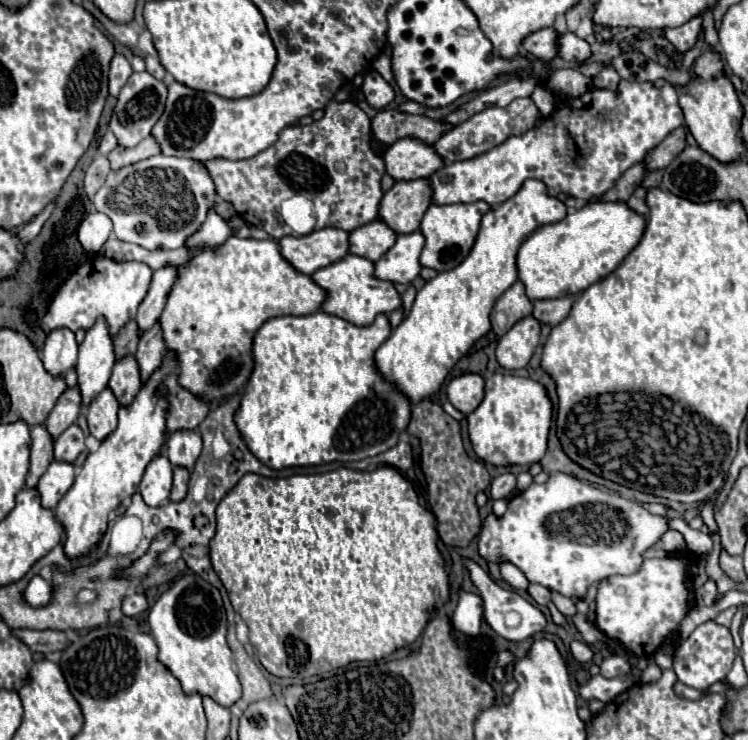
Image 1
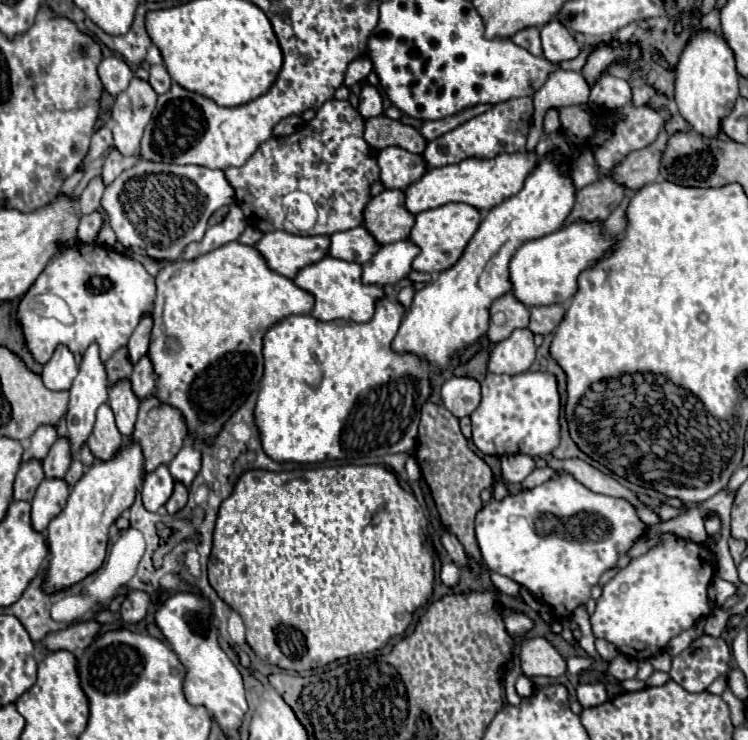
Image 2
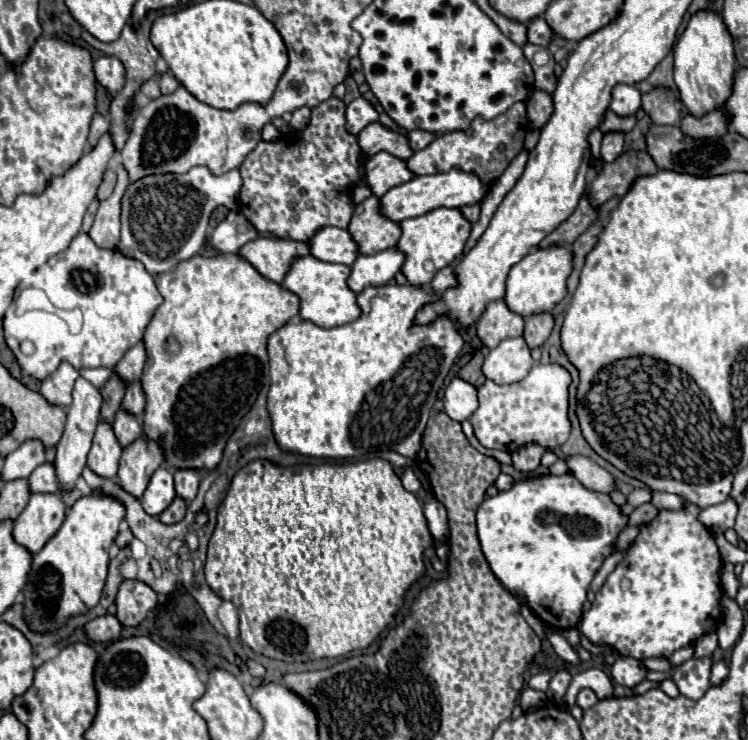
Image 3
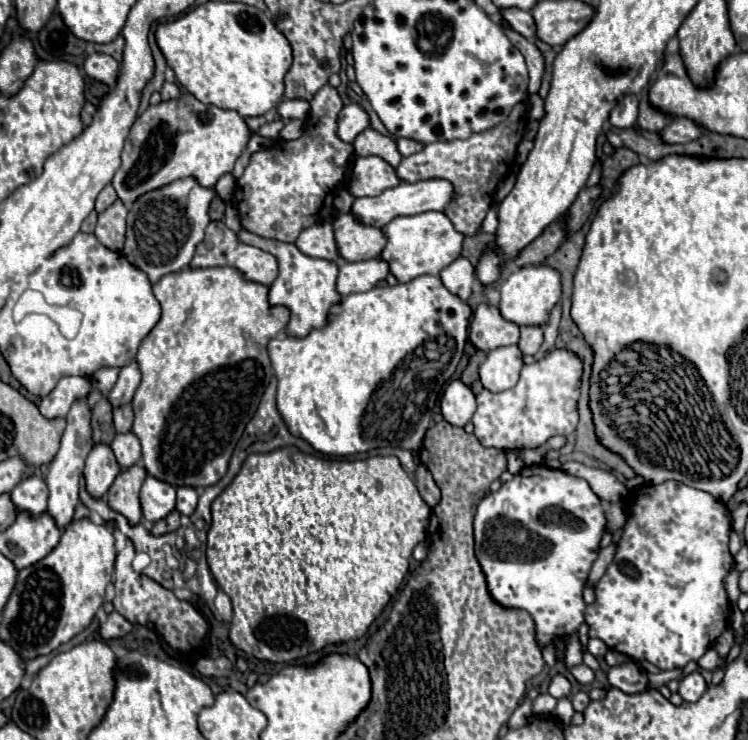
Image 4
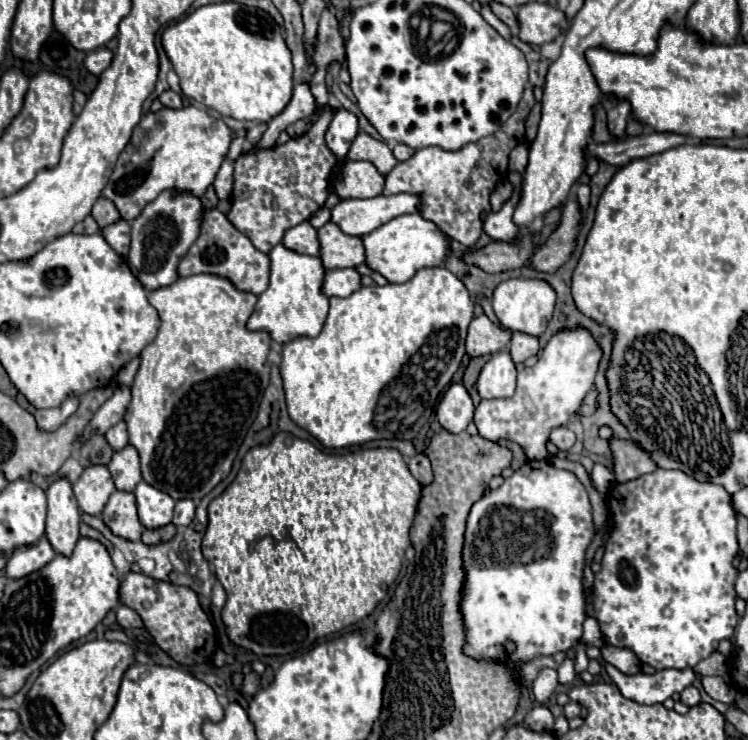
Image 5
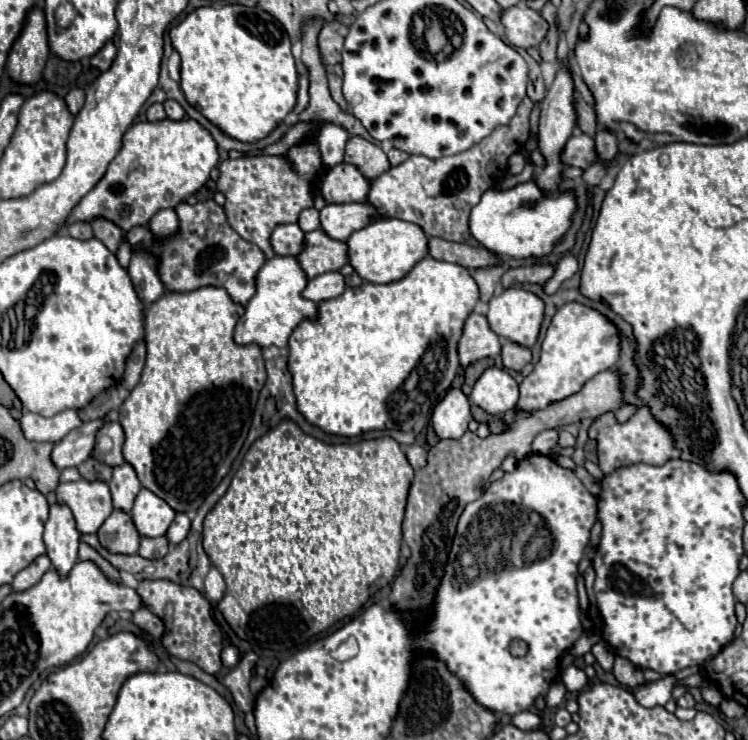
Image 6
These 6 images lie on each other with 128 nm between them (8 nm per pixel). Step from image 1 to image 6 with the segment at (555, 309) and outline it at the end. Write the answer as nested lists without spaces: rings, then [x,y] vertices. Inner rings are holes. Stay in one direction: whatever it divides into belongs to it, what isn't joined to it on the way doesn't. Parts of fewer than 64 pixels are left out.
[[[506,342],[504,346],[502,346],[502,364],[504,364],[504,368],[512,368],[512,370],[522,370],[530,360],[532,360],[532,356],[530,356],[530,350],[528,348],[524,348],[524,346],[518,346],[518,344],[514,344],[514,342]]]

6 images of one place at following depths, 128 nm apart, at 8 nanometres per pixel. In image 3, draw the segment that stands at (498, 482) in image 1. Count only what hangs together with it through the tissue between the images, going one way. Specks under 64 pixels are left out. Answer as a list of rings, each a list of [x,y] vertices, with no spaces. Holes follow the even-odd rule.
[[[526,444],[524,448],[518,448],[516,452],[512,452],[512,464],[516,470],[530,474],[540,466],[540,458],[544,456],[544,452],[546,448],[538,444]]]

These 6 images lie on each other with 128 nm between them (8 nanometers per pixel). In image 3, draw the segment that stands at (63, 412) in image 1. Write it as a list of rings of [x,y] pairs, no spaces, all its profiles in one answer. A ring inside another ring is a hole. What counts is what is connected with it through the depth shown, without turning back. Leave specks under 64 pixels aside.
[[[38,440],[24,442],[16,452],[8,454],[2,468],[2,480],[28,478],[40,464],[44,464],[44,446]]]

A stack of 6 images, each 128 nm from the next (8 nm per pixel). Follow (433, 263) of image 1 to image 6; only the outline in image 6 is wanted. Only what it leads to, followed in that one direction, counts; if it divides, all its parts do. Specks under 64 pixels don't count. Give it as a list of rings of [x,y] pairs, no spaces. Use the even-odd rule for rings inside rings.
[[[398,218],[390,220],[372,220],[362,230],[356,230],[348,240],[348,264],[358,272],[358,276],[366,282],[374,284],[390,284],[404,278],[412,266],[422,260],[426,252],[428,236],[422,232],[420,226],[412,222],[404,222]]]

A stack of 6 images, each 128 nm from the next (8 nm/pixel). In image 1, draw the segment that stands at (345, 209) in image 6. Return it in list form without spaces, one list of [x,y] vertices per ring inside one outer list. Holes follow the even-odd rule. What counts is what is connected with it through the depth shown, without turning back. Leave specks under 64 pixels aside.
[[[620,82],[620,92],[614,94],[610,90],[588,90],[582,98],[570,100],[566,104],[558,104],[558,110],[542,122],[542,126],[528,130],[522,136],[512,136],[504,144],[478,154],[470,160],[452,162],[434,172],[428,178],[432,190],[432,204],[454,204],[454,202],[476,202],[484,200],[490,206],[502,204],[510,200],[522,186],[524,180],[536,178],[548,186],[550,196],[558,196],[560,192],[568,192],[574,198],[588,200],[592,196],[602,196],[624,170],[638,164],[648,150],[658,146],[672,130],[682,126],[684,116],[678,106],[676,86],[664,84],[662,88],[654,88],[650,82]]]

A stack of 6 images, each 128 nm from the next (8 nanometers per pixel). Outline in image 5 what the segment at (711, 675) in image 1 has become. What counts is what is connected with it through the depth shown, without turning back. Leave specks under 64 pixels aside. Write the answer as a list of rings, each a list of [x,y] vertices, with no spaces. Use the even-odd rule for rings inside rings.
[[[690,686],[690,688],[686,688],[682,694],[680,694],[680,700],[686,704],[686,706],[696,706],[698,702],[700,702],[700,692],[694,688],[694,686]]]

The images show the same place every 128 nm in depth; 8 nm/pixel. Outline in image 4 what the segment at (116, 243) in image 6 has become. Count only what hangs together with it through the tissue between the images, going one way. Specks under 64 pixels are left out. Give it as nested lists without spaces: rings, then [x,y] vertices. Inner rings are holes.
[[[108,184],[100,194],[98,194],[98,198],[96,198],[96,212],[98,214],[102,214],[108,206],[112,206],[114,202],[116,202],[116,192],[114,192],[114,188]]]

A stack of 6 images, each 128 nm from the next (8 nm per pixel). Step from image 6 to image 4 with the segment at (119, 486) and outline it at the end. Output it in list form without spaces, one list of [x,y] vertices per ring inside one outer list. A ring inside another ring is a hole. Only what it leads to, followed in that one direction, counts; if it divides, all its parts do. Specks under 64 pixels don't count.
[[[132,432],[118,434],[110,448],[112,448],[112,452],[116,456],[116,462],[118,462],[122,472],[140,462],[140,442]]]

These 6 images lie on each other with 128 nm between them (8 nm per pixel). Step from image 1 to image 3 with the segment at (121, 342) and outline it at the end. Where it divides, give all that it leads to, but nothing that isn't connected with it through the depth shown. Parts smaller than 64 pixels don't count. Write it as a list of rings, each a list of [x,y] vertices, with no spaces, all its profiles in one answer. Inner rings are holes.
[[[116,374],[108,380],[108,384],[106,384],[104,388],[100,388],[100,394],[102,394],[102,398],[104,398],[100,416],[102,416],[102,420],[104,420],[106,424],[110,424],[110,426],[114,424],[114,416],[116,416],[116,412],[118,412],[118,408],[120,408],[120,402],[122,402],[122,398],[124,398],[124,392],[126,392],[124,382],[122,382]]]

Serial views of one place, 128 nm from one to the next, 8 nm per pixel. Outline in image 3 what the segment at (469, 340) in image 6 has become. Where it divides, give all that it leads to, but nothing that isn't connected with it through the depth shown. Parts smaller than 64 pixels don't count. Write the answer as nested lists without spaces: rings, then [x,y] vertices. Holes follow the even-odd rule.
[[[496,300],[486,306],[484,314],[476,322],[476,332],[484,346],[496,348],[506,338],[522,336],[524,320],[518,314],[510,312],[504,300]]]

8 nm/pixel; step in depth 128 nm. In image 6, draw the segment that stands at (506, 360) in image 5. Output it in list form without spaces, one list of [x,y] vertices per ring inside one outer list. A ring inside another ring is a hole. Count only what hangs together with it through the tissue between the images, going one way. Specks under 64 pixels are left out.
[[[488,368],[474,384],[470,402],[480,406],[484,412],[502,416],[518,402],[518,384],[516,380],[500,368]]]

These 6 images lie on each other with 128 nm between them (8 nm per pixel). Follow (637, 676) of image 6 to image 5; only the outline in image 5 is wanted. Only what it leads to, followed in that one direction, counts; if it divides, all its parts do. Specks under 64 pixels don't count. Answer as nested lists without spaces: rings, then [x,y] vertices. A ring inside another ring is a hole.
[[[602,646],[602,658],[604,662],[616,666],[624,674],[634,674],[634,652],[628,648],[612,648],[612,646]]]

